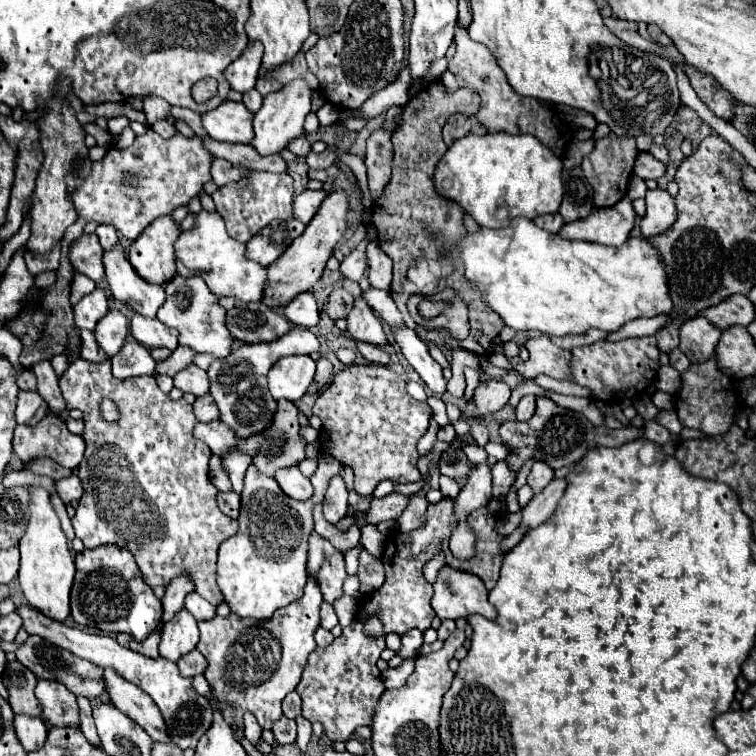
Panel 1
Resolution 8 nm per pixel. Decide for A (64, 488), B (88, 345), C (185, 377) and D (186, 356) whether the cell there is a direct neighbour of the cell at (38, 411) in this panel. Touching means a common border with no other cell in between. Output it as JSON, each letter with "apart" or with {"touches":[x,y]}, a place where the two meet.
{"A":"apart","B":"apart","C":"apart","D":"apart"}

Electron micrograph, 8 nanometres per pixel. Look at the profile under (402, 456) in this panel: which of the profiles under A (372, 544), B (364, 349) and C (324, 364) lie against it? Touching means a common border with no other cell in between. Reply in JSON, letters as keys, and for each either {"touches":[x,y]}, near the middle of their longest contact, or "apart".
{"A":"apart","B":{"touches":[378,364]},"C":{"touches":[326,385]}}

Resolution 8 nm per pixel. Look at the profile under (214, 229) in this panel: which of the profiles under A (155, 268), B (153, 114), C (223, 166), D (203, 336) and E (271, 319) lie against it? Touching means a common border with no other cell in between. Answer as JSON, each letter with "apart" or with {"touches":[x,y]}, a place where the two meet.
{"A":{"touches":[175,253]},"B":"apart","C":"apart","D":{"touches":[204,281]},"E":{"touches":[248,302]}}

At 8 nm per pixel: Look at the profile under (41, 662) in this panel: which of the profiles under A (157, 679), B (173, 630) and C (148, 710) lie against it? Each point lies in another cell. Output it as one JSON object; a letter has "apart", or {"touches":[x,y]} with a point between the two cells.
{"A":{"touches":[67,650]},"B":"apart","C":{"touches":[104,681]}}

